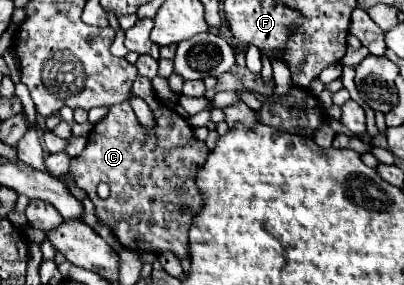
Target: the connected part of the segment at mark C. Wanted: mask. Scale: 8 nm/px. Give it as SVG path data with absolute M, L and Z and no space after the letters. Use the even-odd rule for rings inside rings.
M136 78L132 84L132 90L134 90L132 92L134 96L140 96L140 98L144 96L144 102L150 106L150 110L154 114L156 128L152 132L144 130L140 126L130 102L112 106L108 116L104 120L100 120L98 124L94 124L94 128L90 130L88 144L80 156L72 158L68 174L72 176L74 184L78 188L82 188L88 194L88 198L92 200L96 218L102 224L106 224L108 228L112 228L114 236L126 250L154 252L154 254L162 254L162 252L170 250L180 260L184 260L184 258L188 258L188 226L192 224L192 218L202 210L202 196L196 186L196 172L200 170L200 166L204 166L208 148L204 142L196 142L192 128L188 126L188 122L182 116L178 116L172 108L168 108L166 104L156 100L148 78ZM100 182L110 186L110 196L104 200L96 194L96 186Z

